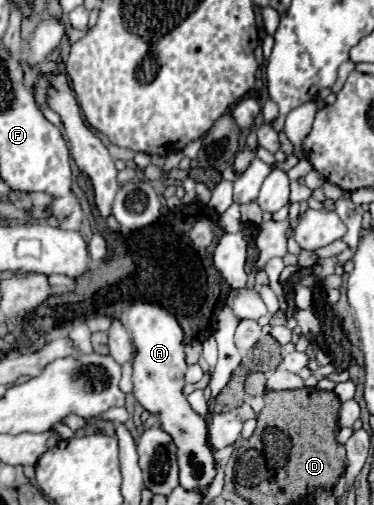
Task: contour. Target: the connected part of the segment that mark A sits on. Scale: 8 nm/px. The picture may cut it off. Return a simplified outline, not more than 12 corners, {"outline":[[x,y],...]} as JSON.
{"outline":[[154,303],[126,311],[136,401],[176,439],[180,485],[216,475],[182,395],[184,335]]}

